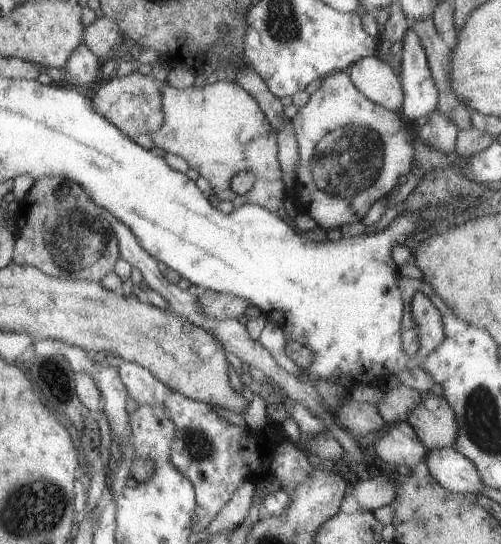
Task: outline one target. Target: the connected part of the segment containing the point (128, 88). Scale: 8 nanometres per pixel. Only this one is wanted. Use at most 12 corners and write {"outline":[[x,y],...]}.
{"outline":[[137,69],[89,102],[132,140],[161,125],[161,83]]}

